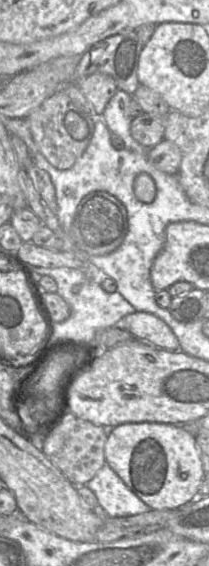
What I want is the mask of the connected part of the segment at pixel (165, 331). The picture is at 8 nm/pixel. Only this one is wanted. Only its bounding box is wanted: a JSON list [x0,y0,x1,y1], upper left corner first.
[113,312,179,351]

